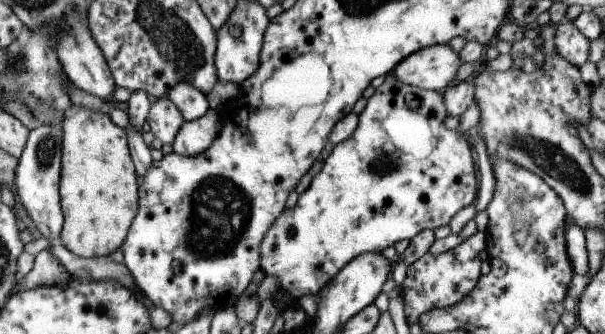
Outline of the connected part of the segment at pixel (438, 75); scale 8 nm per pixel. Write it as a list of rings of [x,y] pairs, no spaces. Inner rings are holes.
[[[437,44],[410,53],[391,73],[399,83],[441,93],[454,83],[460,65],[458,55],[447,44]]]

